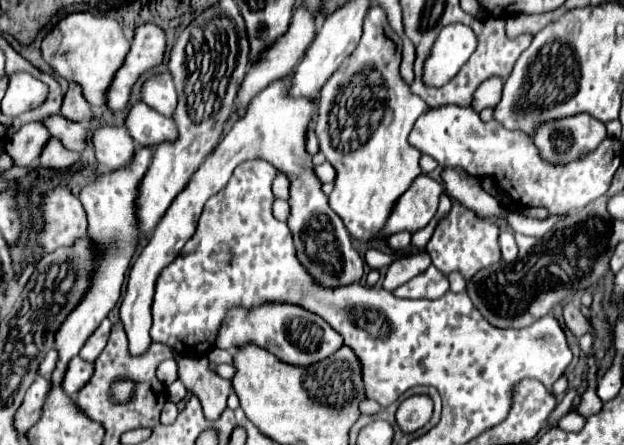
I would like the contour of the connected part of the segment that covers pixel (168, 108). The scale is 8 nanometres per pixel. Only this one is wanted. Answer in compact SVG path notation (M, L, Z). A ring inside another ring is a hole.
M161 73L151 77L143 89L141 89L141 99L147 103L151 109L159 111L161 115L173 115L177 107L177 91L173 85L171 73Z

